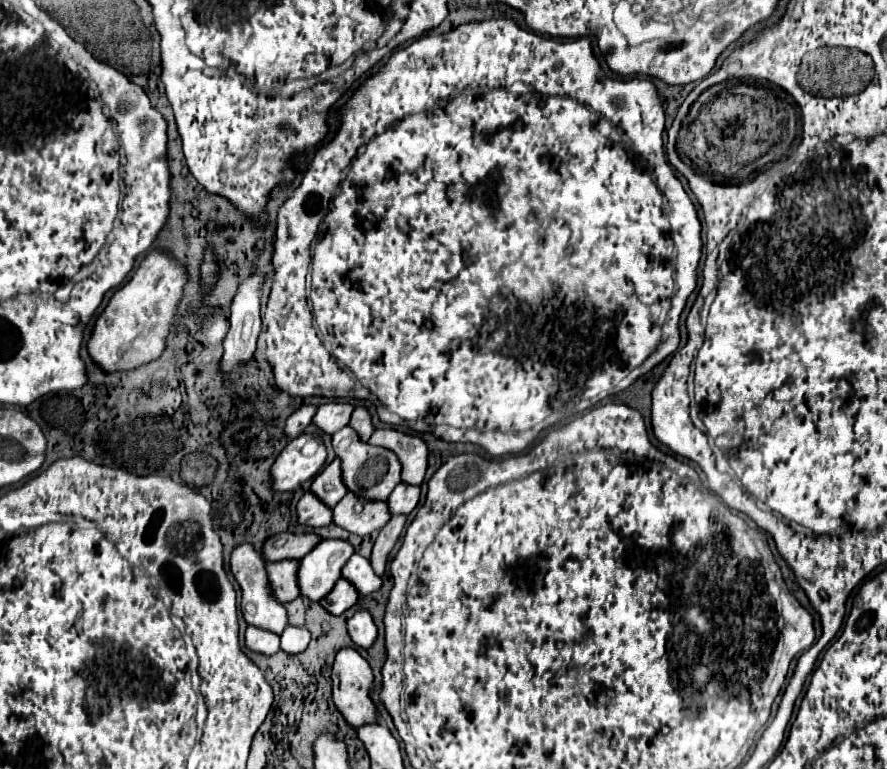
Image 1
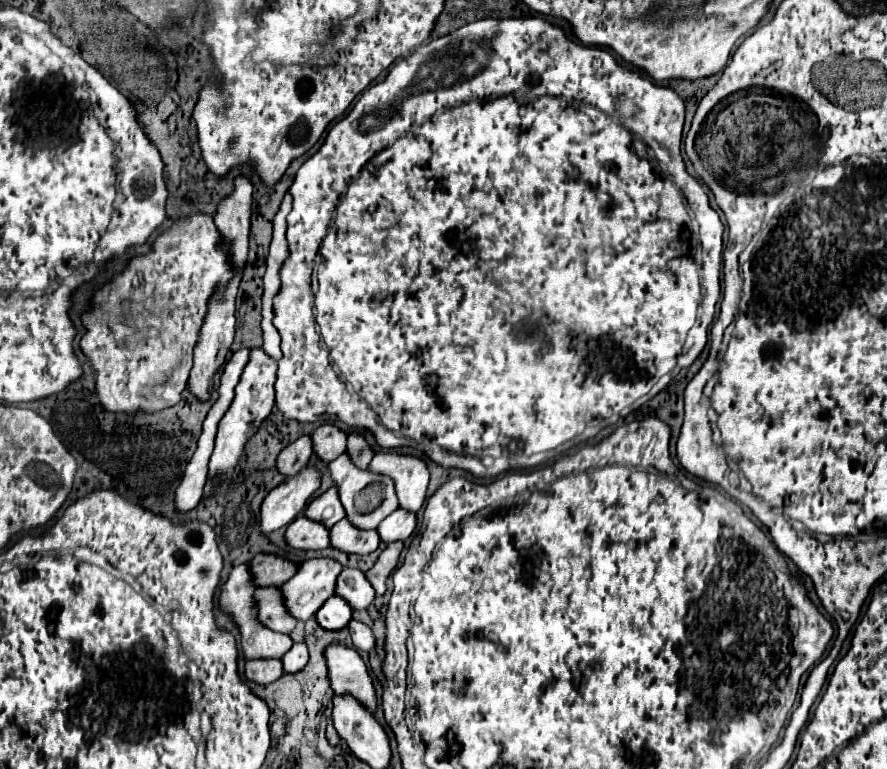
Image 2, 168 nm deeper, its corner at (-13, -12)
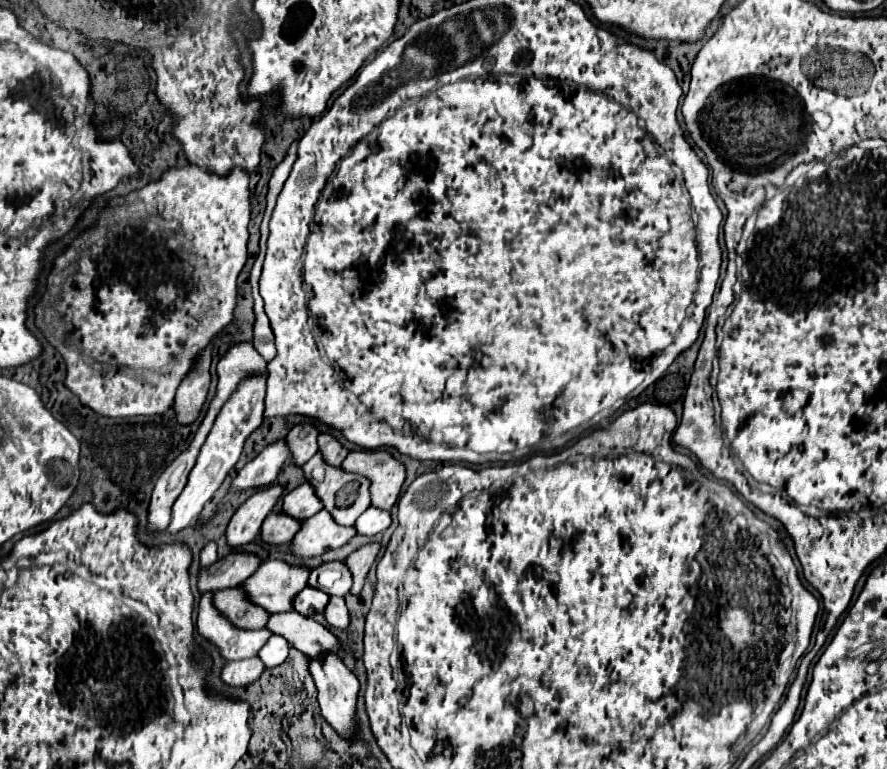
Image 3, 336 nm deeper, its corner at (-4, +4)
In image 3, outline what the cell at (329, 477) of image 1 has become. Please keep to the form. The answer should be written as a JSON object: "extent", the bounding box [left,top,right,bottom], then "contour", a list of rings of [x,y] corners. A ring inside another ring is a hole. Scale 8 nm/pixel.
{"extent":[283,482,323,520],"contour":[[[303,482],[301,486],[297,486],[295,490],[291,490],[283,496],[283,510],[285,510],[285,514],[289,514],[297,520],[305,520],[305,518],[317,514],[319,510],[323,510],[323,502],[315,494],[313,484]]]}

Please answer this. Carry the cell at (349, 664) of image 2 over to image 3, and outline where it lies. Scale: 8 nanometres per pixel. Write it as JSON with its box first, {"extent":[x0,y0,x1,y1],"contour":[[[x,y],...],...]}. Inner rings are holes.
{"extent":[267,612,343,658],"contour":[[[281,612],[271,614],[267,628],[273,634],[285,636],[291,646],[307,654],[309,658],[321,658],[327,652],[335,652],[339,658],[343,654],[341,640],[323,624],[315,622],[313,618],[305,618],[299,612]]]}

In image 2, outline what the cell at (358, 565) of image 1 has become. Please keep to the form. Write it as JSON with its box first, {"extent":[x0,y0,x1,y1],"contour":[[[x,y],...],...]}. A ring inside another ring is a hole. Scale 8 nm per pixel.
{"extent":[336,568,374,608],"contour":[[[344,568],[336,580],[336,596],[344,598],[350,608],[368,608],[374,600],[374,588],[368,584],[366,576],[358,568]]]}

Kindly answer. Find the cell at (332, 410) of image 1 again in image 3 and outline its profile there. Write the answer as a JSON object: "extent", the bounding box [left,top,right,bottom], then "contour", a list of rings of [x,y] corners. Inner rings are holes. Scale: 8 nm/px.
{"extent":[287,422,319,466],"contour":[[[311,422],[295,424],[289,430],[287,440],[291,448],[291,458],[297,466],[303,466],[317,452],[317,436],[319,436],[319,430]]]}

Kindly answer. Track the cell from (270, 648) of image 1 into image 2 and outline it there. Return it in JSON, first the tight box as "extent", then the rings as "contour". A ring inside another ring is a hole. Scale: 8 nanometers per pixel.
{"extent":[244,660,282,686],"contour":[[[250,660],[244,666],[244,676],[248,682],[256,682],[268,686],[282,676],[282,662],[280,660]]]}

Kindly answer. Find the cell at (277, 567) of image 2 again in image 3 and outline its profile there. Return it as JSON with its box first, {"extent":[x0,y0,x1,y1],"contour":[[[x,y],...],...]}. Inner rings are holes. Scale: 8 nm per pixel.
{"extent":[199,552,263,592],"contour":[[[229,552],[225,558],[217,560],[209,570],[199,576],[199,592],[221,590],[239,586],[243,580],[253,576],[253,572],[263,564],[257,554],[251,552]]]}

